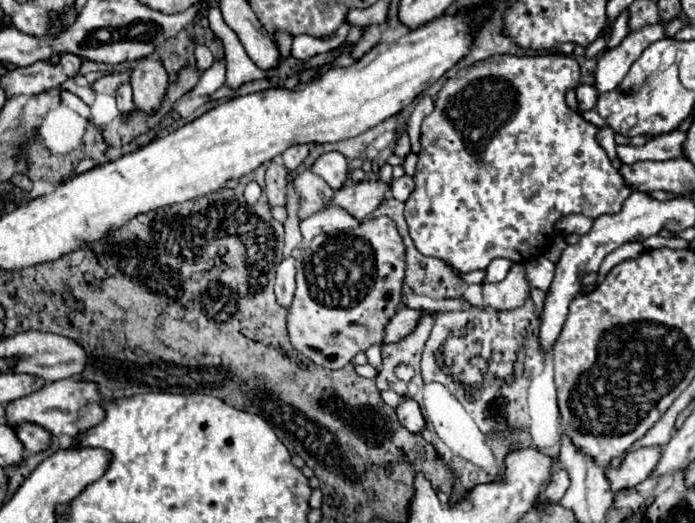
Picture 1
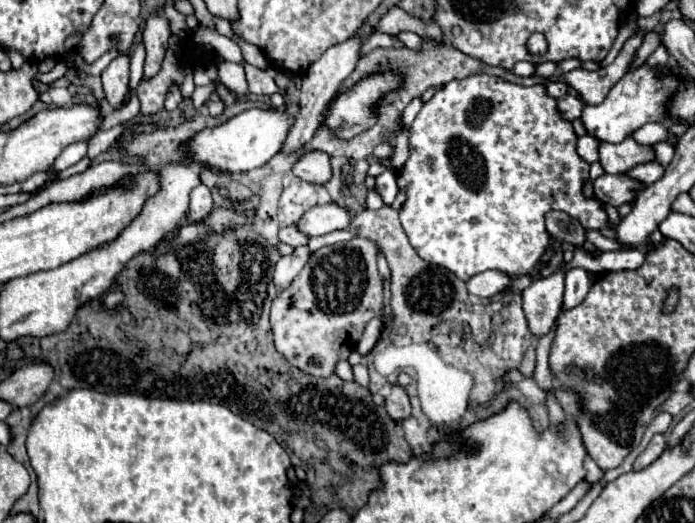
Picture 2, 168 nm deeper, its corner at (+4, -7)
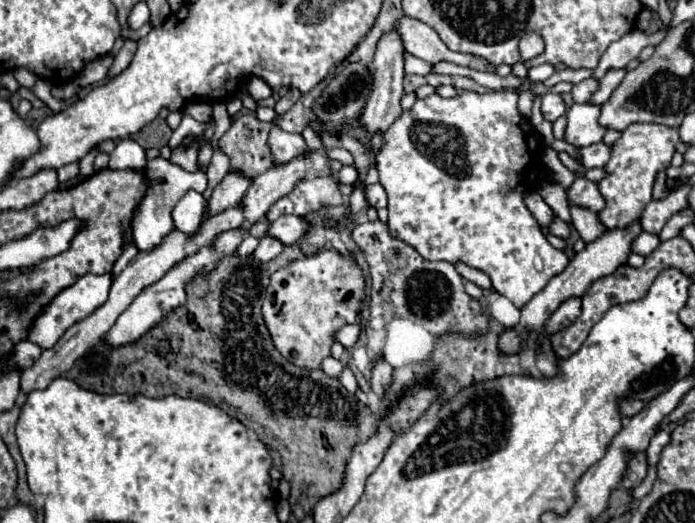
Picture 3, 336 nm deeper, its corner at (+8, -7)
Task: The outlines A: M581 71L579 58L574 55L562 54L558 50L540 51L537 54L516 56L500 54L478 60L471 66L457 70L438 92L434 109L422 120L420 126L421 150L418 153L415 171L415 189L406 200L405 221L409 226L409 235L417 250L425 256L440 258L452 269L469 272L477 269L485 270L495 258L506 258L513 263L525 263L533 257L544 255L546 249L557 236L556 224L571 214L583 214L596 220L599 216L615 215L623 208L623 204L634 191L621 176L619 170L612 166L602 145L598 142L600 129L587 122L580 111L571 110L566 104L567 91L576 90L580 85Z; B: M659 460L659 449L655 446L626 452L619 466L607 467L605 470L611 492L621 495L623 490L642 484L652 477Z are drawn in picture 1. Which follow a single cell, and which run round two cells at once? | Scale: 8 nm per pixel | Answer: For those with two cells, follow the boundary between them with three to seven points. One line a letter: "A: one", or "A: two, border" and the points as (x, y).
A: one
B: one

